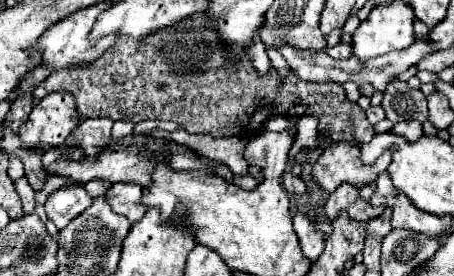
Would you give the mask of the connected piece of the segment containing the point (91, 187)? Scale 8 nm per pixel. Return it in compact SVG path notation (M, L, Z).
M91 180L83 186L88 194L92 198L95 198L96 196L101 196L102 194L105 194L111 185L112 184L110 184L109 182L104 182L103 180Z

